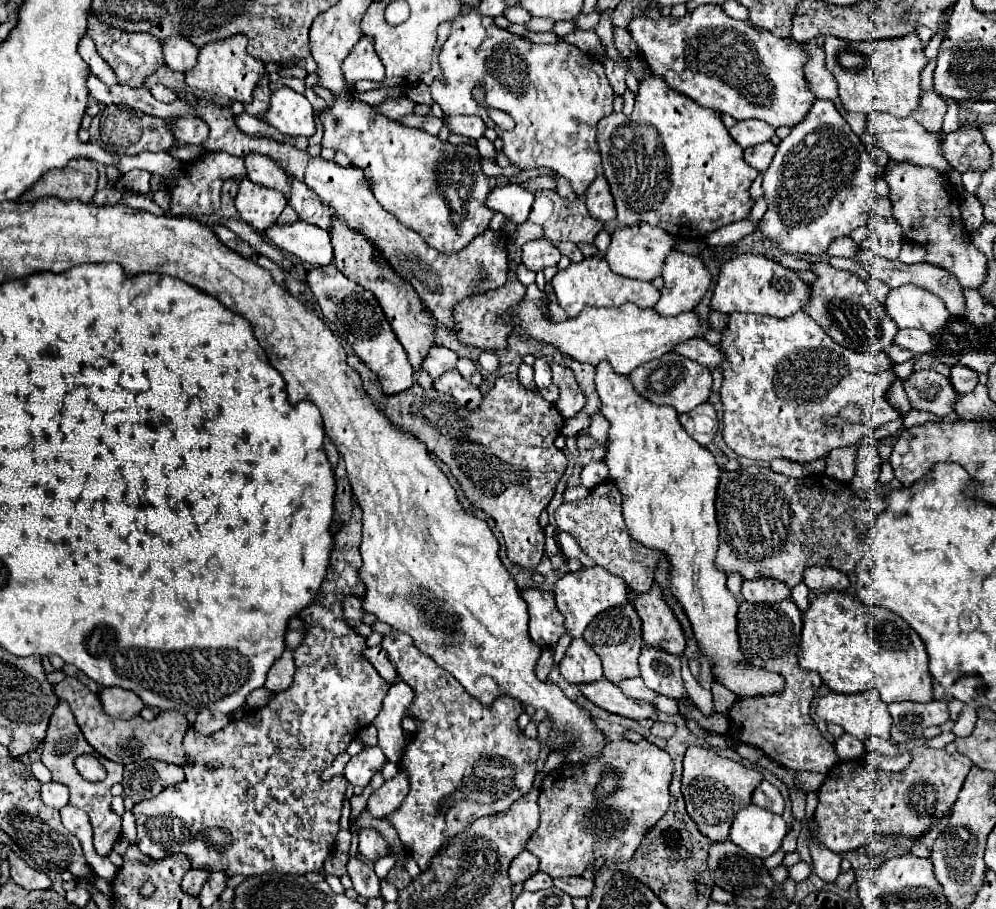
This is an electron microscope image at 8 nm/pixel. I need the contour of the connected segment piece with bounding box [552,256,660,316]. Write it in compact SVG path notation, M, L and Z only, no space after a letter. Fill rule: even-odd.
M592 256L584 258L578 264L570 264L566 270L560 270L552 278L552 288L558 298L558 304L566 310L568 316L576 316L584 310L584 306L620 306L626 302L634 302L638 306L654 306L660 300L660 292L652 286L652 282L632 280L626 276L620 276L610 270L604 256Z

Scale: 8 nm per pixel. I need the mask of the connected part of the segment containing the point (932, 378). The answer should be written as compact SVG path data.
M918 370L904 380L904 390L912 402L912 408L932 412L936 416L946 416L954 412L958 392L954 390L950 378L936 370Z

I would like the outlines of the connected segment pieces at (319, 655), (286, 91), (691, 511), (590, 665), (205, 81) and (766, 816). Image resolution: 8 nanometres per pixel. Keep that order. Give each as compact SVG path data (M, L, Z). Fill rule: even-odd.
M354 500L352 518L336 532L336 548L326 580L318 598L300 614L306 620L308 634L304 646L294 650L296 674L290 688L278 692L272 702L260 710L248 712L248 718L230 722L226 728L202 736L192 728L184 736L184 752L192 760L183 766L186 780L164 788L158 796L134 804L136 818L136 848L150 858L166 858L168 854L186 854L192 868L208 868L212 872L226 870L230 876L260 876L264 872L306 874L320 872L324 860L332 854L338 834L342 800L346 794L346 778L334 776L322 780L320 774L328 768L336 754L344 752L356 738L358 730L366 728L380 712L382 700L388 694L388 682L380 678L376 668L364 658L366 638L360 636L344 620L344 600L348 596L364 596L360 580L362 558L358 546L362 542L362 510Z
M288 86L278 88L270 98L270 110L266 120L270 126L288 136L312 136L316 132L314 108L308 98L300 92L294 92Z
M608 362L596 366L594 382L602 400L602 414L612 424L606 464L610 478L620 486L622 512L630 536L648 548L660 548L670 560L672 592L684 606L702 652L714 664L712 674L736 696L780 692L784 688L780 674L752 668L750 664L738 666L742 660L736 634L738 600L726 590L726 574L716 570L714 564L718 546L714 500L720 480L720 466L714 454L684 430L672 406L658 406L646 400L634 388L630 376L616 374Z
M574 638L560 662L560 674L572 684L598 682L602 674L602 664L598 654L584 642L584 638Z
M236 34L200 48L198 64L186 72L186 86L190 90L198 90L210 96L222 96L228 100L238 100L242 104L252 102L252 90L266 76L266 64L250 56L246 52L246 46L248 38L244 34Z
M748 804L734 816L730 840L750 856L768 858L780 848L786 830L788 826L782 816L756 804Z

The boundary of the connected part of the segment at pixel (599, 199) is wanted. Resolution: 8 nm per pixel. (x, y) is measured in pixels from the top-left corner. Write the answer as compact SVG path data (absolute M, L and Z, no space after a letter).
M604 176L596 178L596 182L592 182L592 186L586 190L586 204L588 204L590 214L594 218L600 218L602 222L616 218L614 198L610 194L610 186Z

